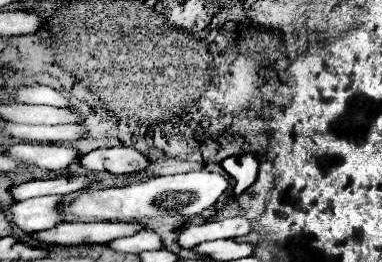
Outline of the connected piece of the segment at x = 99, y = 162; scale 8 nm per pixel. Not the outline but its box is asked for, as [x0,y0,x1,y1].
[80,146,148,174]

